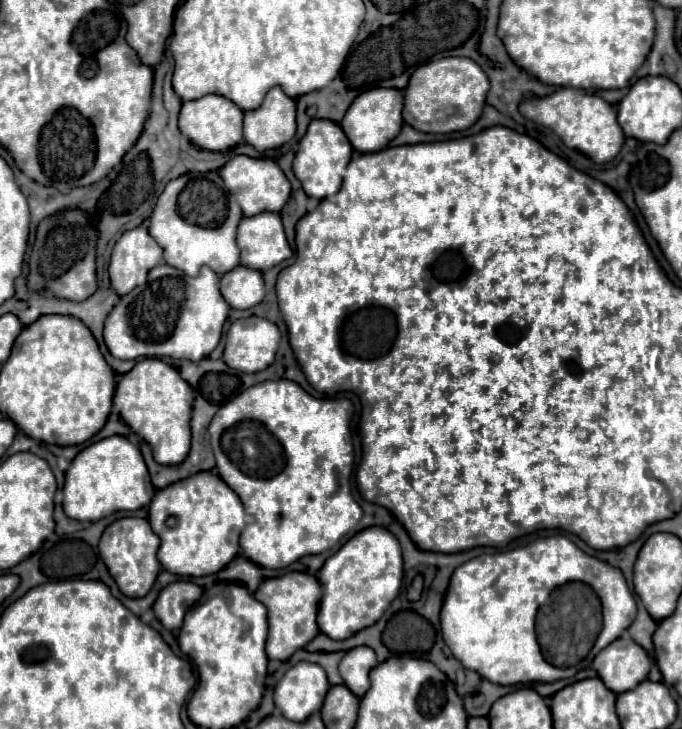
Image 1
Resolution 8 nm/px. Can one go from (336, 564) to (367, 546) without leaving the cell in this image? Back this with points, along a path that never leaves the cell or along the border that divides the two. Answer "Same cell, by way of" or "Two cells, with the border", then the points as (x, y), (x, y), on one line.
Same cell, by way of (350, 551)

